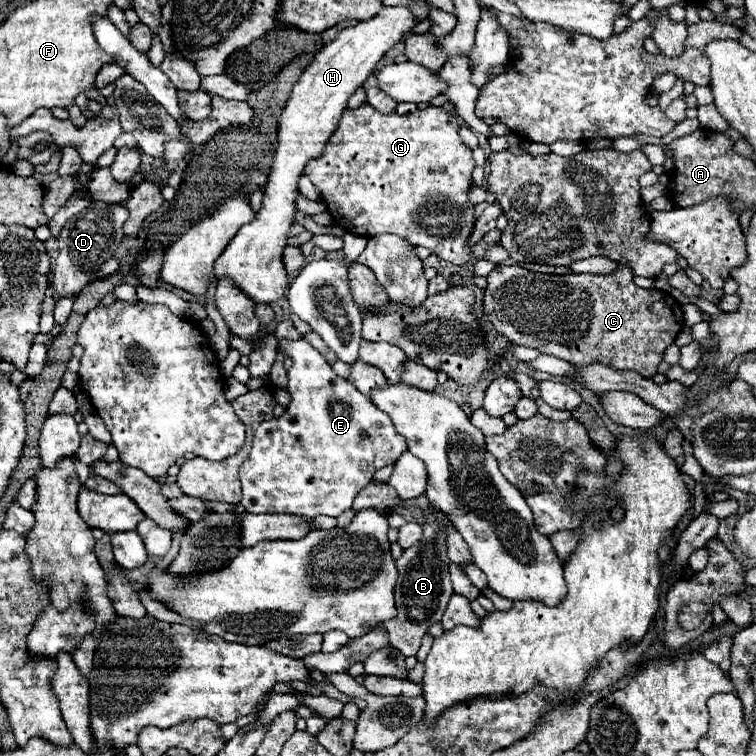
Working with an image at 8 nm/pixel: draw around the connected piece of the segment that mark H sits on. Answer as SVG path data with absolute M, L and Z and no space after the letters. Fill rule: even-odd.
M382 8L374 18L344 28L334 42L326 44L320 52L316 52L310 66L294 84L290 100L286 102L278 118L278 148L274 152L274 162L268 172L268 182L264 186L262 208L250 224L238 230L238 234L230 240L230 244L214 264L218 278L232 278L238 288L242 288L256 304L272 304L286 292L288 272L282 264L282 252L286 248L290 226L294 224L298 180L304 174L306 164L310 160L320 158L320 154L324 152L324 146L336 130L342 110L348 104L348 98L376 70L380 58L390 48L394 48L396 42L410 34L414 26L416 16L410 12L410 8Z

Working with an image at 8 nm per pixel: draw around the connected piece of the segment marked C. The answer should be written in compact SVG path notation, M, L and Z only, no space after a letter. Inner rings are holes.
M618 264L616 272L612 274L538 274L530 272L522 266L498 266L488 276L488 286L484 290L484 314L488 316L490 324L512 340L518 346L536 348L544 354L552 354L566 362L588 366L588 364L604 364L614 370L634 370L640 372L644 378L652 378L656 374L658 364L662 362L664 350L674 342L678 332L684 326L682 306L672 300L662 290L644 290L634 284L634 272Z

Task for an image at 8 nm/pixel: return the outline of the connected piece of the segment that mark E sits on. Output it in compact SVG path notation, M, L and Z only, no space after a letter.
M300 338L300 340L296 340L296 342L282 340L282 342L280 342L280 348L282 348L282 350L286 352L286 356L290 356L292 362L294 362L292 368L288 370L288 386L286 386L288 392L290 392L290 396L292 396L292 400L290 400L286 412L284 412L280 418L272 418L272 420L262 422L262 424L258 426L258 430L254 432L250 456L248 456L248 460L240 466L240 482L242 482L242 502L240 502L240 504L244 506L246 512L254 512L254 514L294 514L294 516L306 516L306 518L316 518L316 516L322 516L322 514L324 514L324 516L340 516L344 510L352 508L354 498L356 498L358 492L372 480L372 476L374 476L374 472L376 472L378 468L384 468L384 466L388 466L388 464L394 464L394 462L402 456L402 452L406 452L406 440L404 440L402 434L398 434L398 432L394 430L394 424L390 422L390 418L388 418L384 412L380 412L380 410L370 402L368 396L364 396L362 392L358 392L358 390L354 388L354 384L350 384L348 380L340 378L340 376L330 368L330 364L324 360L324 356L322 356L318 350L314 350L304 338Z

